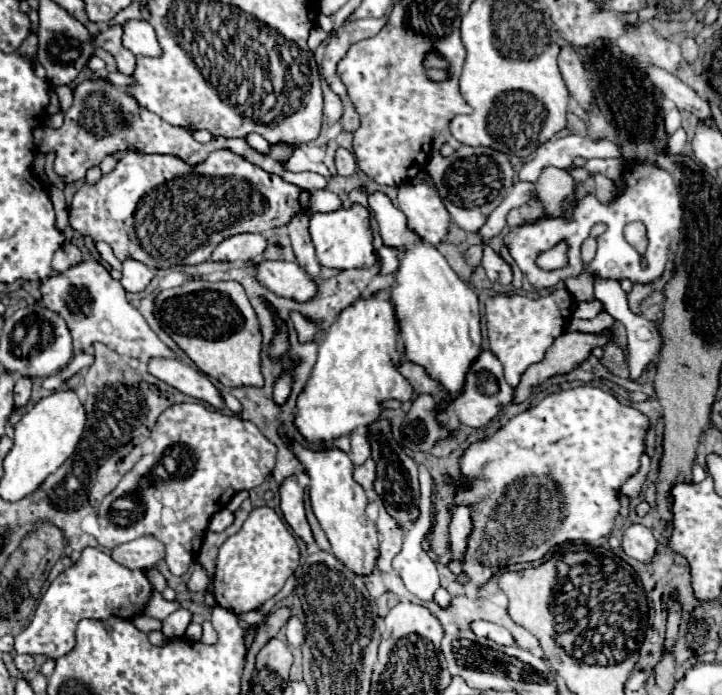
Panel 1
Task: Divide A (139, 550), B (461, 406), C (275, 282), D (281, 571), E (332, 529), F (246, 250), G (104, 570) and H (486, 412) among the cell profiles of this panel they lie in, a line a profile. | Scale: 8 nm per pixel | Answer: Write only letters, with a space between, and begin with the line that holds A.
A
B H
C
D
E
F
G

